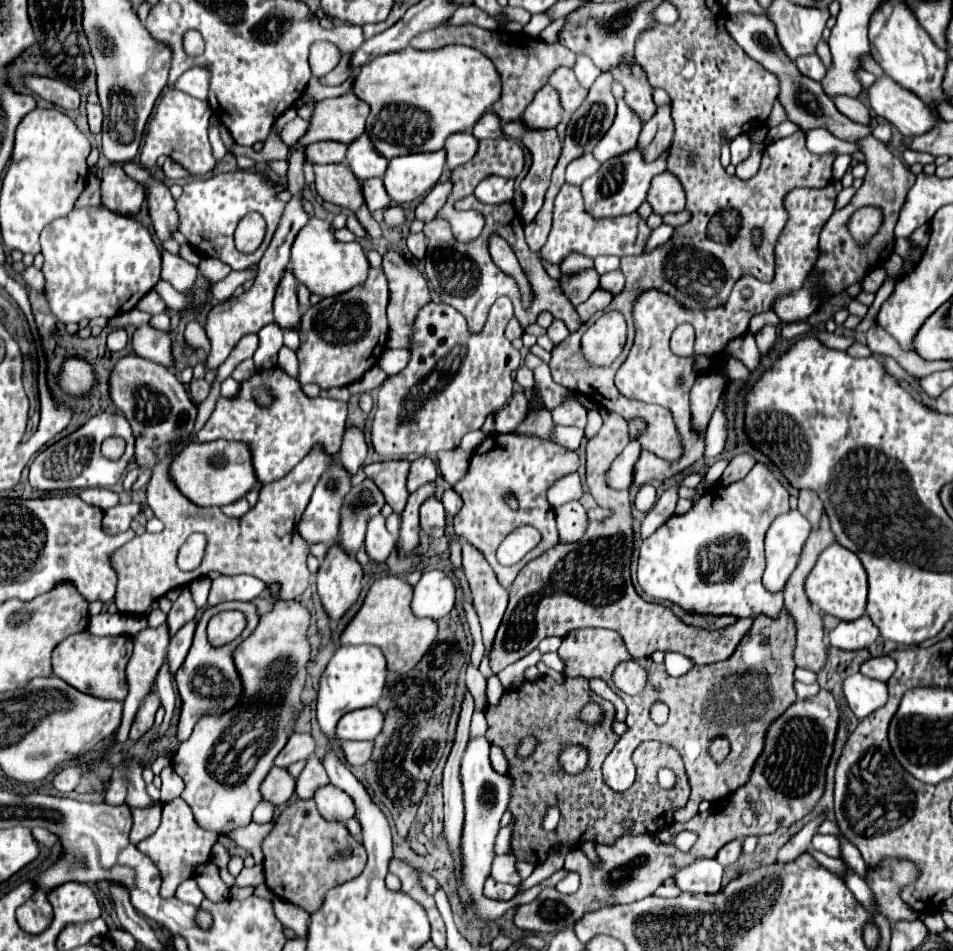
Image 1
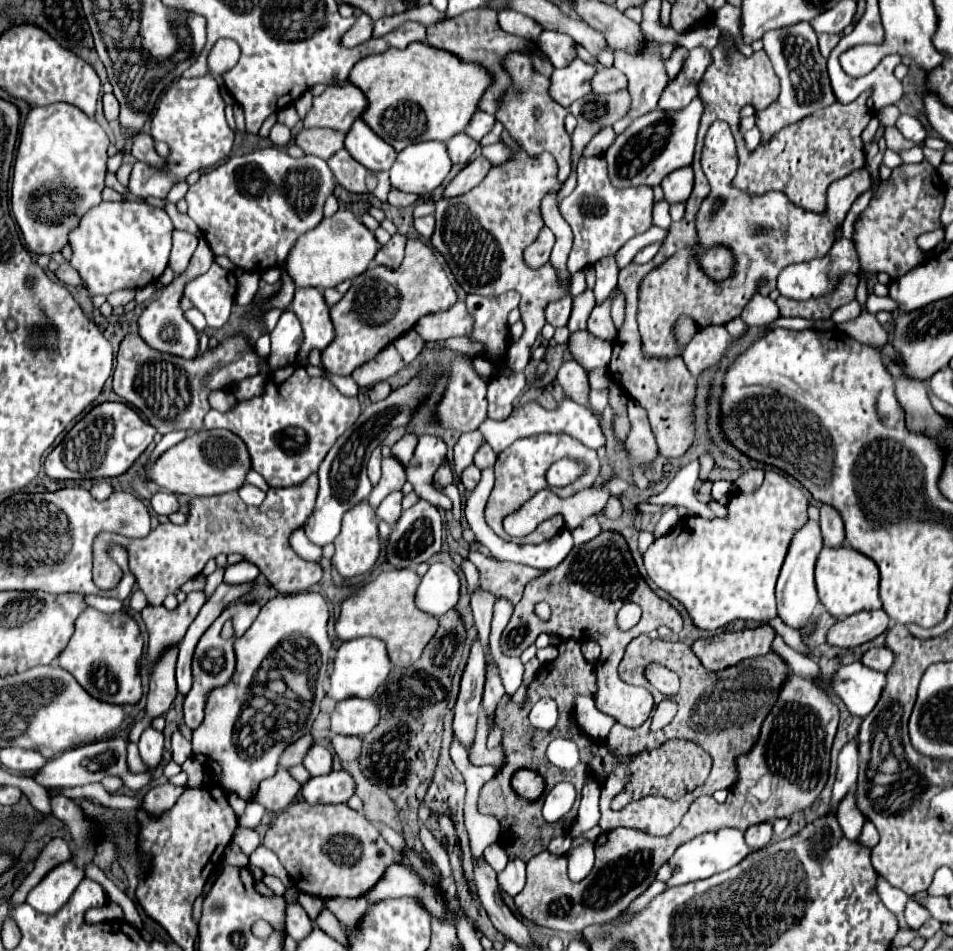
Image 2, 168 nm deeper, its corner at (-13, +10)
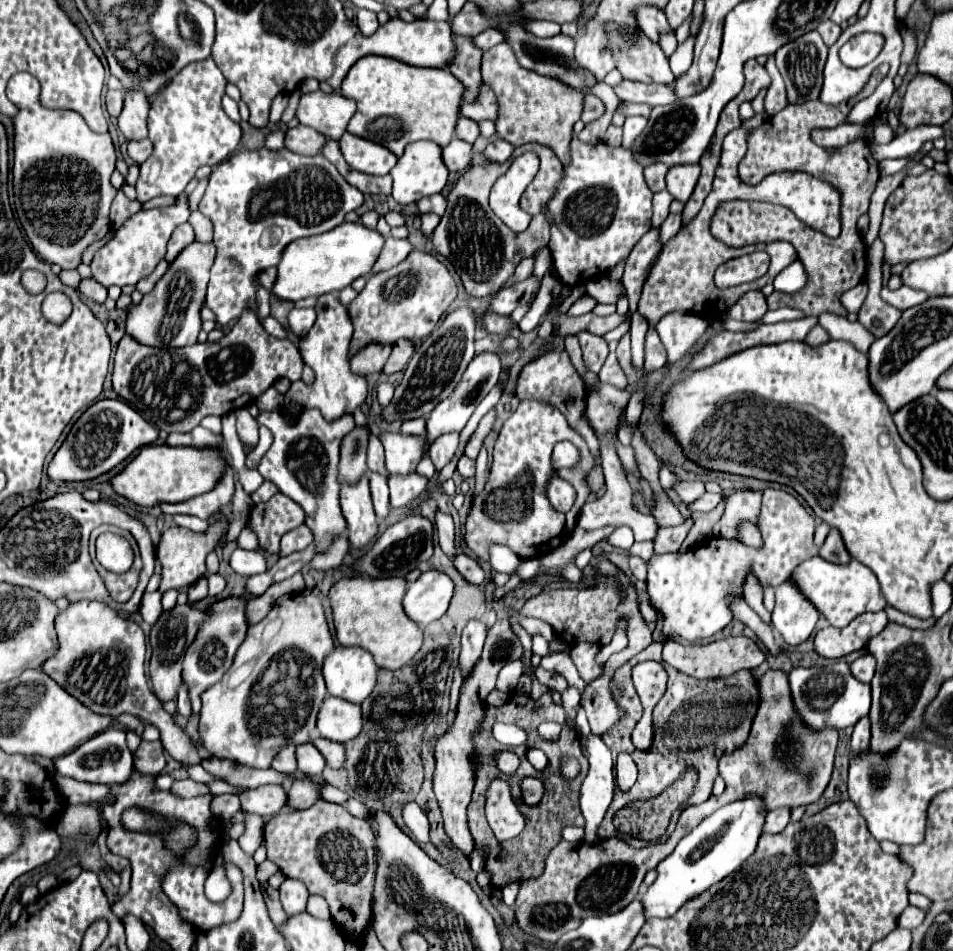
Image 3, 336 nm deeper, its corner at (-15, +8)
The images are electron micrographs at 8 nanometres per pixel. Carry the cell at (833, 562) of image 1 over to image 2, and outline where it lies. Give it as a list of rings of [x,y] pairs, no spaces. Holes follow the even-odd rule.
[[[822,547],[816,561],[816,589],[820,603],[832,617],[848,617],[858,611],[872,611],[882,607],[878,597],[878,567],[862,553],[852,551],[850,547]]]

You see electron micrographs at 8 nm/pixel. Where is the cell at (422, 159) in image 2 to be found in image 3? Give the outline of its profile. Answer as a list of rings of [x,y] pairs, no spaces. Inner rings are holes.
[[[428,141],[410,143],[404,149],[404,155],[398,159],[396,167],[390,171],[390,175],[394,179],[394,185],[392,185],[394,201],[398,201],[400,205],[410,205],[410,203],[416,203],[420,197],[440,193],[446,187],[448,167],[444,167],[444,159],[442,159],[440,151],[442,149],[436,143],[428,143]]]

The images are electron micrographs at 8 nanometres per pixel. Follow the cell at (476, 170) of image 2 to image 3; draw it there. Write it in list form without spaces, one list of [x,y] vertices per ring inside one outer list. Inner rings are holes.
[[[498,139],[498,141],[492,141],[486,149],[484,149],[484,159],[488,163],[504,163],[512,157],[514,153],[514,147],[510,143],[506,143],[504,139]]]

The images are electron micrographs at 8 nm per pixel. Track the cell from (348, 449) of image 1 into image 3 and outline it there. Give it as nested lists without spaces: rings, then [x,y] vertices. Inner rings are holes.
[[[368,473],[368,481],[370,481],[370,489],[372,489],[372,501],[374,501],[376,515],[378,517],[386,517],[388,511],[390,511],[386,477],[380,475],[380,473]]]

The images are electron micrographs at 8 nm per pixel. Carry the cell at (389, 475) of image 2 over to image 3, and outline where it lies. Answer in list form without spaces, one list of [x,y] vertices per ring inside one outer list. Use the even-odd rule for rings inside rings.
[[[384,433],[380,441],[386,449],[388,475],[410,475],[412,471],[416,471],[424,441],[402,433]]]

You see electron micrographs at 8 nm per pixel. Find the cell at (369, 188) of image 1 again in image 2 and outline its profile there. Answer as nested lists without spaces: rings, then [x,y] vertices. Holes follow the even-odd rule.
[[[392,189],[390,195],[388,195],[388,203],[396,205],[396,207],[408,207],[408,205],[412,205],[416,201],[418,201],[418,195],[414,195],[414,193],[402,193],[398,189]]]

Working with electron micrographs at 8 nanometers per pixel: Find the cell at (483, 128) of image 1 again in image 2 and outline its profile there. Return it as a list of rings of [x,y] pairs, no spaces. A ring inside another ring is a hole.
[[[476,111],[474,117],[470,119],[468,127],[466,127],[466,135],[470,135],[474,141],[480,141],[494,125],[494,115],[488,115],[488,113],[482,113],[482,111]]]

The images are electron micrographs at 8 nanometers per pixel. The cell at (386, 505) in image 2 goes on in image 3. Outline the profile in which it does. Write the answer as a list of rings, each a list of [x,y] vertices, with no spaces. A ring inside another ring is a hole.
[[[410,473],[406,477],[388,477],[390,487],[390,505],[392,507],[406,507],[410,501],[414,501],[420,493],[424,493],[428,481],[416,473]]]

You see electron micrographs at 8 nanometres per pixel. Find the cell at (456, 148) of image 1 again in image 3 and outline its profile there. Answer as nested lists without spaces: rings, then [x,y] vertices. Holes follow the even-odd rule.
[[[454,139],[442,149],[442,159],[452,173],[460,173],[472,163],[472,145],[462,139]]]

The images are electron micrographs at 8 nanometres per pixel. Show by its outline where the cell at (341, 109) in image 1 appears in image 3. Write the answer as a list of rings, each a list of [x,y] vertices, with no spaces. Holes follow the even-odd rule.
[[[314,91],[306,93],[300,99],[296,117],[302,125],[316,129],[318,133],[340,141],[340,135],[346,133],[348,121],[356,113],[356,101],[344,97],[342,93],[324,93]]]

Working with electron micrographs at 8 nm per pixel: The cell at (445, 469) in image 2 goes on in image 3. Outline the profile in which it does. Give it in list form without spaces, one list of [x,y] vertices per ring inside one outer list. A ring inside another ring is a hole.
[[[458,433],[442,435],[442,437],[430,447],[430,459],[432,459],[436,471],[444,469],[444,467],[452,461],[456,449],[458,449]]]

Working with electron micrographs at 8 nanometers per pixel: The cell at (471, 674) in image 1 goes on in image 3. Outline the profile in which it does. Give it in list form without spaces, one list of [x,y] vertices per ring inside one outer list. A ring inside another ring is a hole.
[[[442,511],[436,513],[436,529],[438,529],[438,541],[442,551],[454,559],[458,553],[458,545],[456,545],[456,535],[454,535],[454,521],[450,515],[444,515]]]

